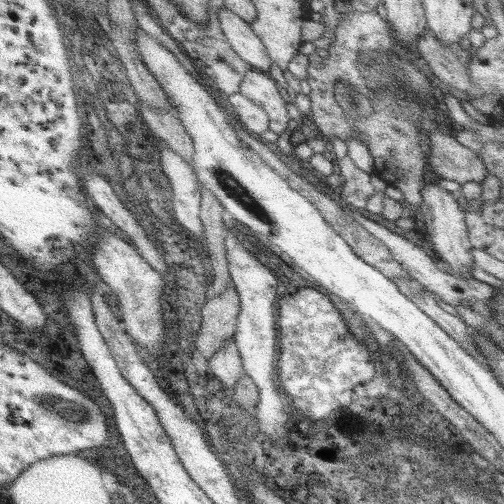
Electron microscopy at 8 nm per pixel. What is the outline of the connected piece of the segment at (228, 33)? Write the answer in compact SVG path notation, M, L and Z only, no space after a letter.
M222 7L216 9L221 31L224 33L227 43L234 49L234 52L241 56L254 70L269 73L271 60L266 52L263 42L259 36L254 34L251 24L242 20L237 14L230 12L229 8Z

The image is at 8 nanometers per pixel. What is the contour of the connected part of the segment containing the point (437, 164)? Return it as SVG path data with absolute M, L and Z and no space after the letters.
M430 127L427 135L430 140L428 161L439 179L452 180L460 185L466 182L482 184L487 170L478 155L459 144L452 135Z

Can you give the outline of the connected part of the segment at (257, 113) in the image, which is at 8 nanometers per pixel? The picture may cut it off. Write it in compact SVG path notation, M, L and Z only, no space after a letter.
M240 93L227 95L226 103L230 104L237 121L252 135L261 136L269 130L268 115L260 106L254 104Z

